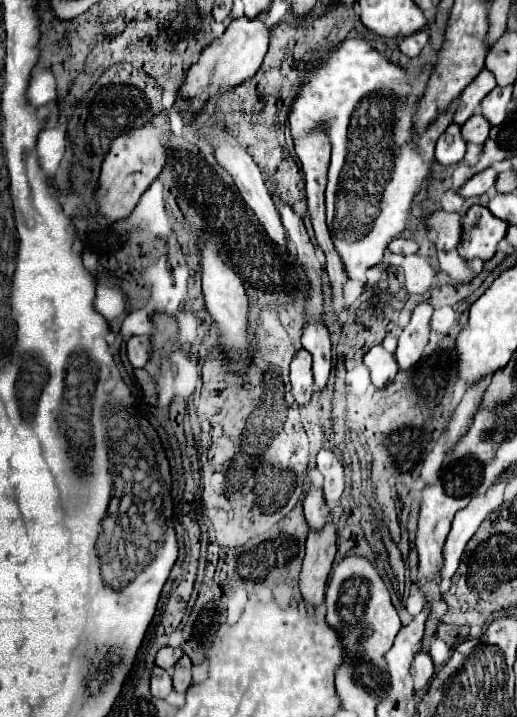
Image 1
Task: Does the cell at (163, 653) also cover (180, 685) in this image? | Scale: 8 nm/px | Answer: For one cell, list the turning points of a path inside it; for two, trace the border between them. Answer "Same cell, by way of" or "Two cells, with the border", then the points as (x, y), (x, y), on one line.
Two cells, with the border (171, 673), (172, 668), (177, 664), (177, 661), (181, 658), (181, 655), (184, 654)

